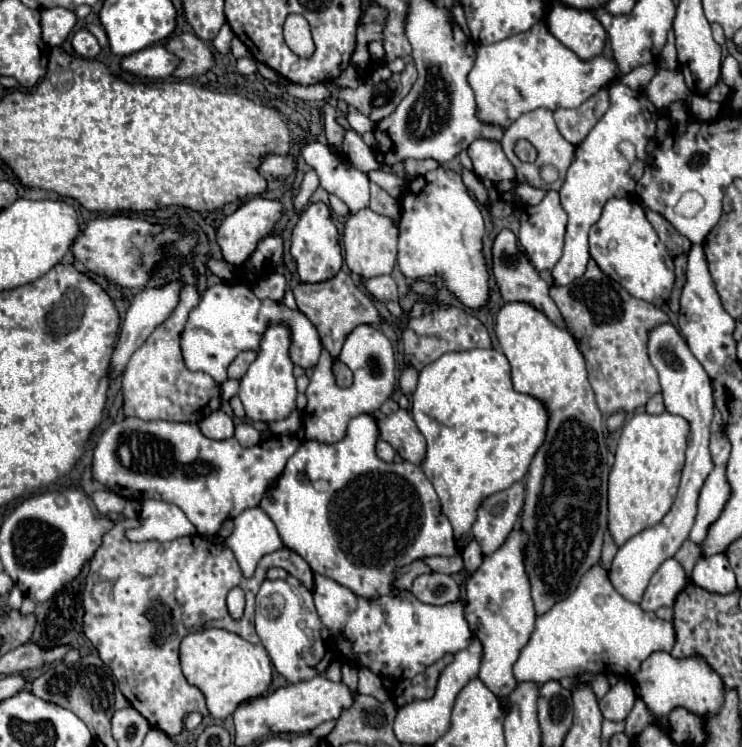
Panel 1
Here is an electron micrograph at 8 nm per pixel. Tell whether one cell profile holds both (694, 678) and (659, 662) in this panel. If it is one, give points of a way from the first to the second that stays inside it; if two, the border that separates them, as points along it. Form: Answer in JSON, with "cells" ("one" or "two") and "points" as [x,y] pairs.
{"cells":"one","points":[[676,673]]}

